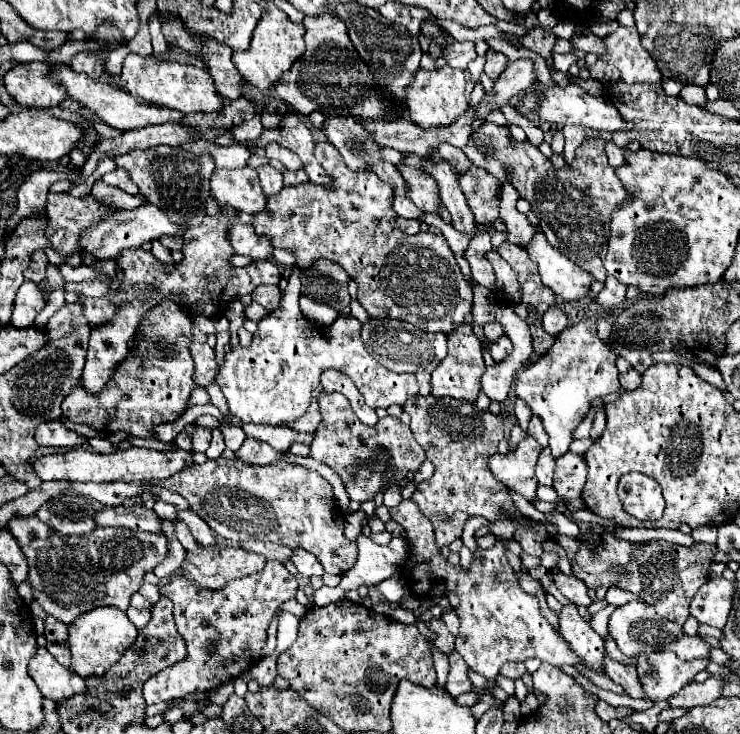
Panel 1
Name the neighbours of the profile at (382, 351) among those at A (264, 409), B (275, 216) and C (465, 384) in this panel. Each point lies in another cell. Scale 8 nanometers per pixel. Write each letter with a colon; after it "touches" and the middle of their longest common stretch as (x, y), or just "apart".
A: touches (364, 344)
B: touches (408, 323)
C: touches (444, 356)

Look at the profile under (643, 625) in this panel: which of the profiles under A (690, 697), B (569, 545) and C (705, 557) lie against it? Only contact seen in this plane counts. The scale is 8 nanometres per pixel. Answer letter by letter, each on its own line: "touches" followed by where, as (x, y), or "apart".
A: apart
B: apart
C: touches (658, 614)

